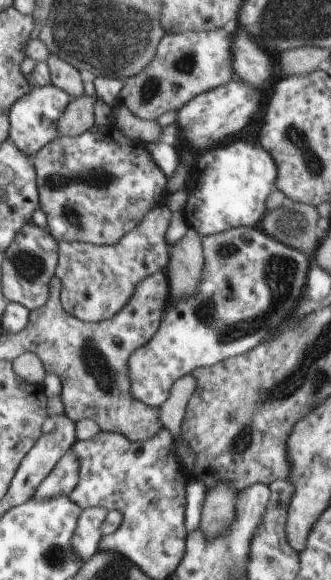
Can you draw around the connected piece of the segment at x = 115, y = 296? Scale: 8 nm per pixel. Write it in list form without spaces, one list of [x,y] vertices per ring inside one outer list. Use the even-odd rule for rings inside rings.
[[[164,204],[153,206],[144,219],[137,226],[119,238],[113,245],[95,245],[87,242],[60,242],[58,247],[58,262],[56,263],[55,277],[60,281],[60,306],[65,313],[75,316],[84,322],[100,322],[113,317],[127,305],[129,298],[135,293],[136,285],[149,277],[152,273],[163,272],[167,269],[170,248],[164,241],[167,233],[170,211]]]

